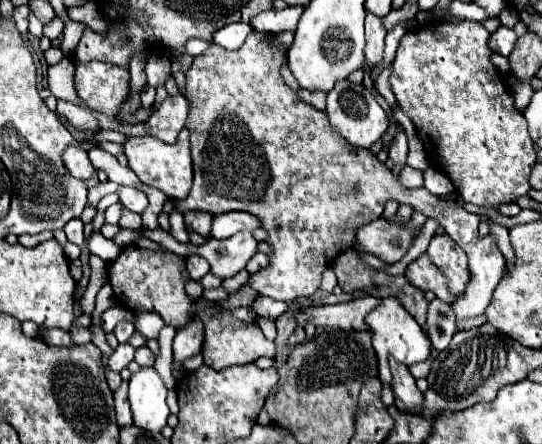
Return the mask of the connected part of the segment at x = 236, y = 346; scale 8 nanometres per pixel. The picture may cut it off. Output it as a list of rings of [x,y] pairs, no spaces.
[[[215,308],[203,310],[203,324],[205,324],[205,342],[203,342],[203,360],[207,366],[215,370],[223,370],[235,364],[249,364],[261,356],[275,356],[275,344],[267,340],[257,324],[245,324],[233,318],[229,312],[219,314]]]

